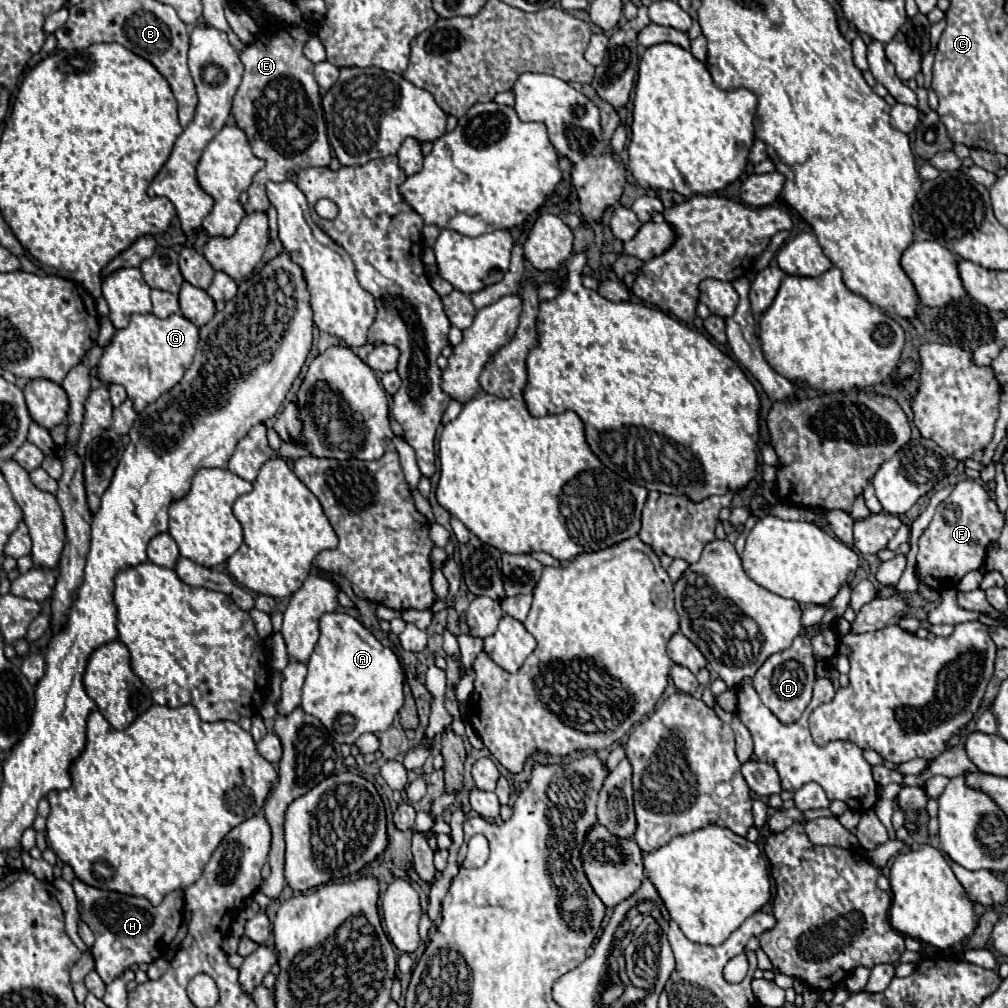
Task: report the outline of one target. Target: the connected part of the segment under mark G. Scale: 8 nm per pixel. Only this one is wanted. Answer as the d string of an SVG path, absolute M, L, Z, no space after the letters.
M133 314L129 326L117 330L111 344L103 348L97 376L107 384L125 386L127 396L135 404L135 410L141 412L145 406L149 406L149 402L155 402L183 378L185 370L193 362L197 342L197 326L191 324L183 314L171 314L163 320L155 314Z

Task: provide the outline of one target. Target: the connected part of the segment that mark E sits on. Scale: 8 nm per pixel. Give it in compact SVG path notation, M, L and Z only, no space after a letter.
M283 26L283 30L285 34L281 46L265 46L265 42L255 40L241 52L245 74L233 98L231 112L237 126L247 132L253 154L265 160L265 168L253 176L247 190L247 214L265 212L269 208L269 198L265 194L265 184L269 180L285 182L303 168L329 166L331 162L331 146L323 120L319 84L313 76L313 64L303 54L303 46L311 38L311 32L303 26Z

